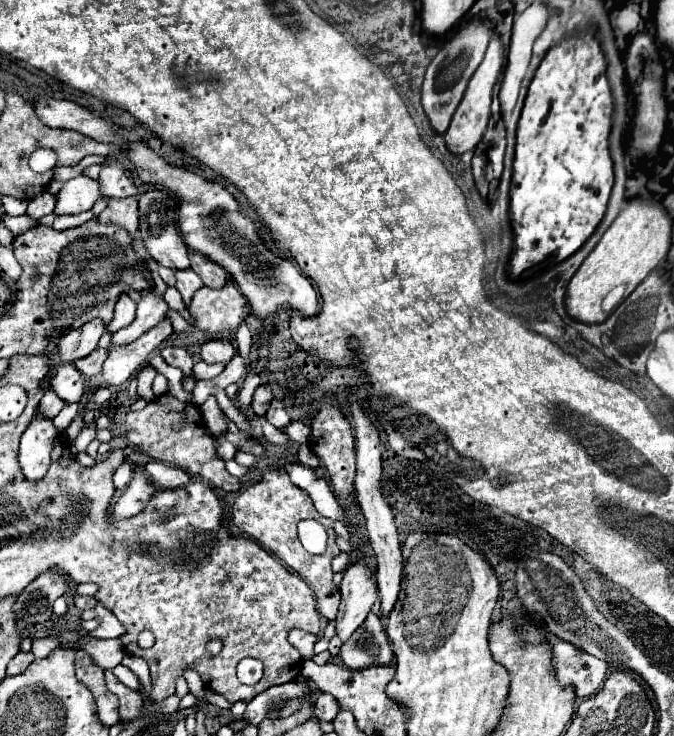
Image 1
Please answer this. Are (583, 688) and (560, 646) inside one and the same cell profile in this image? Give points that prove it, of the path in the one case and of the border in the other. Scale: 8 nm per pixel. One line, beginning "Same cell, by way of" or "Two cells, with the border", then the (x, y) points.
Same cell, by way of (583, 686), (566, 673)

